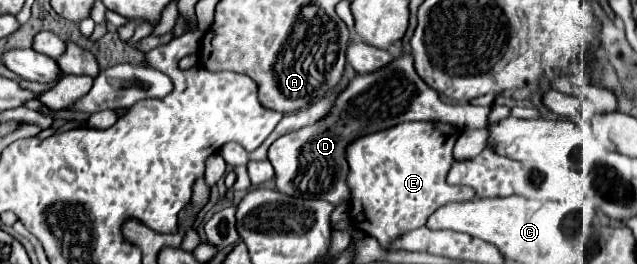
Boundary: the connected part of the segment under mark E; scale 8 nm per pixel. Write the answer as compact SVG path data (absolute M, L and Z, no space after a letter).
M402 122L386 132L356 140L348 148L348 186L352 190L350 222L354 228L378 238L386 248L402 232L424 226L428 216L440 206L472 200L472 188L450 186L446 182L458 136L460 130L444 122Z

